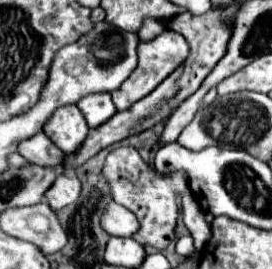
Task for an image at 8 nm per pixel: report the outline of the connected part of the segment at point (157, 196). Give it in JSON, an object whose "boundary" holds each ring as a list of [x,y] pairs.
{"boundary":[[[114,148],[106,158],[104,176],[110,182],[114,200],[132,210],[140,222],[140,230],[134,234],[134,238],[142,242],[142,246],[164,250],[176,236],[174,226],[180,210],[180,198],[184,192],[188,192],[186,174],[158,174],[140,158],[136,148]]]}

